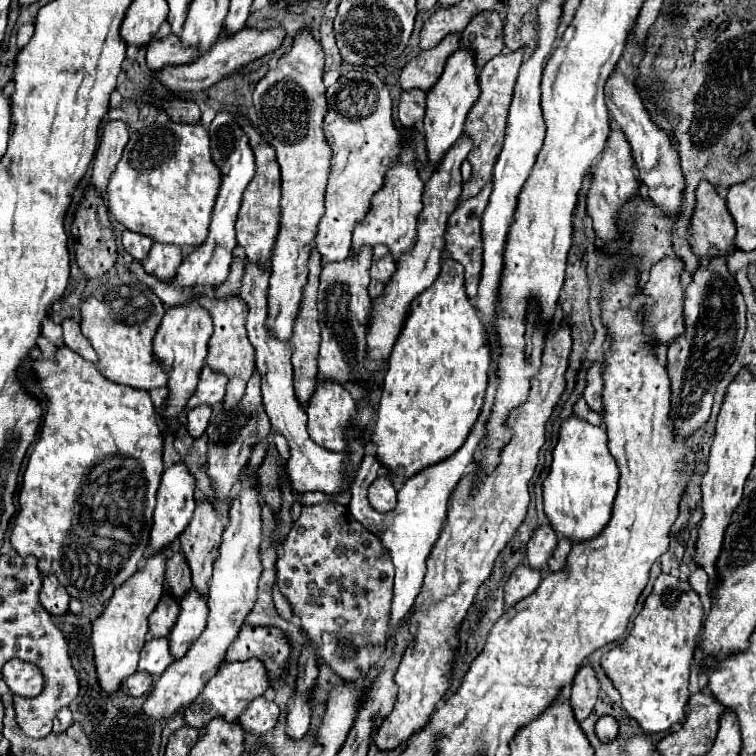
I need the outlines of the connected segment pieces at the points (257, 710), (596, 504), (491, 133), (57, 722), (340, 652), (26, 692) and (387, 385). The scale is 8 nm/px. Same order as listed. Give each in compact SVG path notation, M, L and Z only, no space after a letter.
M257 697L251 705L241 713L239 723L251 735L265 735L269 733L279 719L279 707L275 701L267 701L265 697Z
M579 417L563 421L559 441L553 451L553 463L543 481L545 515L551 527L571 541L591 541L611 521L613 501L617 493L619 471L607 449L607 435L601 427L593 427Z
M523 47L517 51L509 51L509 53L501 53L493 57L479 73L481 95L471 107L471 113L467 115L467 121L465 121L465 133L473 139L473 151L467 155L469 163L473 165L473 175L469 181L463 183L463 195L459 201L465 201L467 197L477 195L493 179L493 165L499 157L499 149L503 149L503 133L507 131L507 109L511 107L513 87L521 69L521 59L523 59Z
M65 707L65 709L61 709L59 715L53 719L53 731L55 731L55 733L63 733L71 723L73 723L71 711L69 711L69 707Z
M333 501L305 505L283 543L281 557L275 567L277 585L289 601L293 615L299 617L301 629L317 645L319 657L343 681L367 675L371 665L379 663L381 655L387 651L387 621L391 617L391 585L395 569L383 543L379 543L373 533L367 533L359 521L353 521L347 505Z
M11 659L3 667L3 679L15 695L35 697L43 691L43 675L35 663Z
M445 257L437 281L411 303L405 325L389 357L377 405L377 425L371 435L371 441L377 445L377 459L395 475L411 477L421 469L451 457L463 445L481 413L489 369L489 335L477 309L471 305L471 299L463 293L463 265L459 265L459 261L447 261Z

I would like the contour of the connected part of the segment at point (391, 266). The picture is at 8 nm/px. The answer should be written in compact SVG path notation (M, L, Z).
M385 255L385 257L377 259L377 261L373 261L373 265L371 265L371 277L375 281L385 283L385 281L389 281L393 277L393 273L395 273L395 261L393 261L391 255Z

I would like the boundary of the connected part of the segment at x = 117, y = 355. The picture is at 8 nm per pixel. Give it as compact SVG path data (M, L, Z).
M115 271L101 277L99 289L81 303L81 329L95 347L99 369L109 381L145 391L167 385L169 373L153 355L153 337L163 313L165 307L161 299L147 285L131 285L131 281L125 281L125 275L115 281Z

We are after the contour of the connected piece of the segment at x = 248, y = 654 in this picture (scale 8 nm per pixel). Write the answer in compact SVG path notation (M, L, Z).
M243 625L237 639L229 647L225 661L245 661L257 657L265 663L273 677L287 675L291 643L283 637L281 629L275 627L253 627Z

